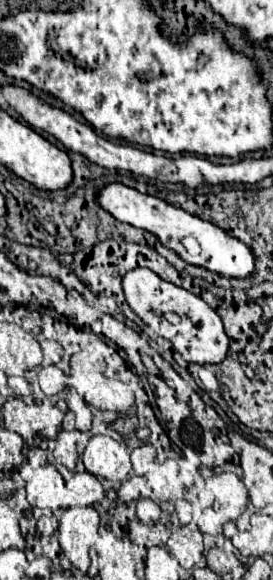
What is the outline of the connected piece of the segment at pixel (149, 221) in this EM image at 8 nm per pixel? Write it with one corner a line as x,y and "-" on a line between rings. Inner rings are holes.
108,183
106,187
102,187
98,191
96,203
104,211
114,215
118,221
130,223
134,227
140,227
140,229
154,233
164,247
174,249
186,263
200,265
200,267
206,267
210,271
218,271
226,277
246,277
246,275
254,273
254,257
252,257
252,251
250,251
248,245
230,237
220,227
216,227
208,221
202,221
200,217
190,215
184,209
172,207
158,197
140,193
140,191
136,191
136,189
132,189
124,183
-
190,243
198,243
200,249
190,251

